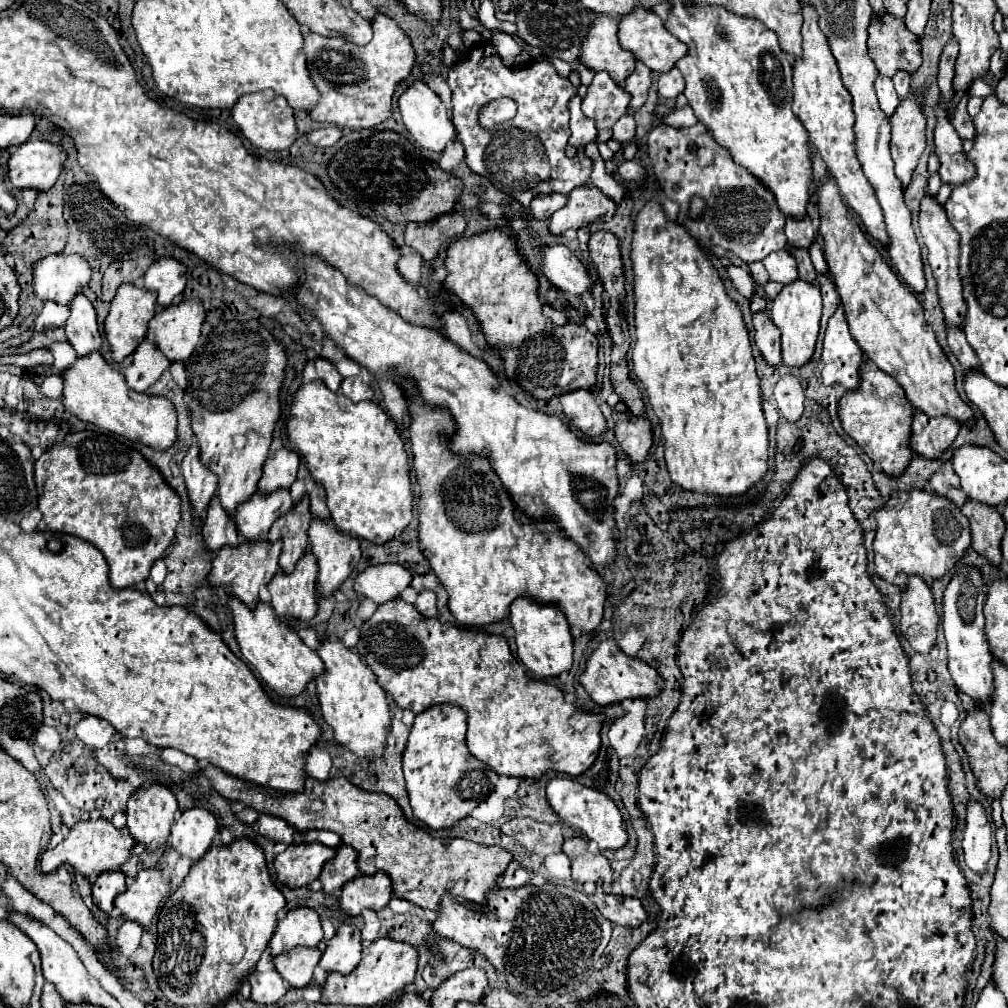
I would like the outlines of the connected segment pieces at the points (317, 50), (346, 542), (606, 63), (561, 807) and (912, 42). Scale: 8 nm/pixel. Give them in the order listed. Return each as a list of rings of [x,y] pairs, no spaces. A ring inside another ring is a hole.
[[[378,13],[372,21],[372,29],[374,39],[364,47],[346,43],[346,39],[326,39],[314,33],[306,35],[304,51],[308,57],[308,69],[322,95],[318,107],[310,111],[314,121],[326,121],[348,129],[370,129],[392,115],[394,91],[398,83],[410,77],[416,65],[416,55],[410,37],[394,19]]]
[[[312,519],[310,551],[318,557],[318,593],[332,595],[360,561],[360,545],[352,535],[336,531],[330,519]]]
[[[598,15],[582,43],[582,63],[594,71],[608,71],[616,83],[624,83],[634,71],[636,57],[620,47],[618,19]]]
[[[568,777],[552,779],[546,785],[546,793],[548,793],[548,803],[558,813],[558,817],[564,823],[576,825],[588,839],[596,841],[600,851],[604,851],[604,849],[620,849],[620,847],[624,847],[628,843],[624,817],[622,817],[620,809],[616,807],[616,803],[606,793],[602,793],[598,789],[584,787],[578,781],[572,781]]]
[[[886,15],[884,19],[874,17],[874,23],[870,25],[868,53],[882,77],[894,77],[898,71],[912,75],[922,65],[918,37],[894,15]]]

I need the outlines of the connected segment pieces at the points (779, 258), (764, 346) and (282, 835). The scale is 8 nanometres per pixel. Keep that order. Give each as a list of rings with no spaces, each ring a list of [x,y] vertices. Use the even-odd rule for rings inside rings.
[[[780,249],[770,253],[764,261],[764,267],[770,273],[772,281],[778,281],[782,285],[788,285],[798,279],[798,269],[796,269],[796,259],[788,249]]]
[[[768,311],[762,313],[754,313],[754,343],[758,347],[758,351],[762,353],[764,361],[768,365],[780,365],[782,363],[782,355],[780,355],[780,335],[778,335],[778,327],[774,327],[774,323],[770,323],[768,319]]]
[[[260,815],[258,821],[252,825],[252,829],[272,841],[282,841],[282,843],[294,843],[296,839],[296,829],[292,825],[288,825],[284,819],[280,817],[272,817],[272,815]]]

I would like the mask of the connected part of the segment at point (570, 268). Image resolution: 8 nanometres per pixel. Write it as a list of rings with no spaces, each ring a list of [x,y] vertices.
[[[554,245],[554,247],[538,247],[536,253],[544,261],[544,273],[546,277],[562,291],[572,293],[576,297],[582,297],[584,293],[592,291],[592,279],[586,271],[586,267],[576,259],[576,255],[564,247],[564,245]]]

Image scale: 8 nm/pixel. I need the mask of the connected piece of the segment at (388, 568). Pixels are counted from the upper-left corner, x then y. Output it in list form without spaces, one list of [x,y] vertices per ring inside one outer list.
[[[384,563],[366,567],[356,579],[354,579],[354,591],[362,597],[374,599],[376,603],[386,603],[390,599],[396,599],[396,595],[406,589],[412,581],[412,575],[406,567]]]

